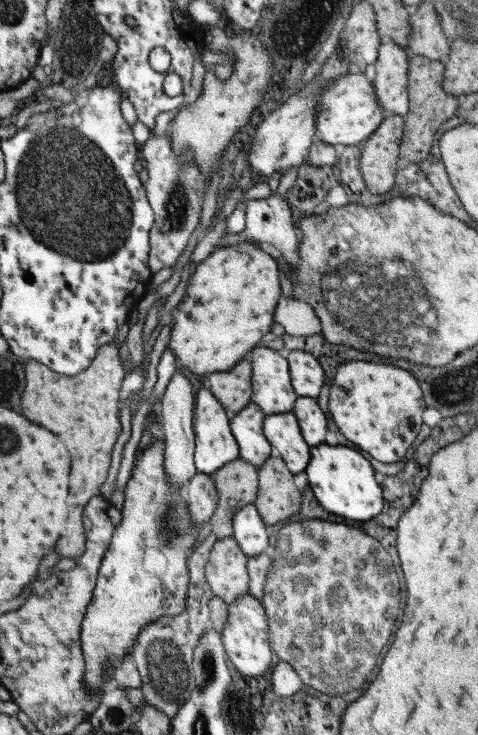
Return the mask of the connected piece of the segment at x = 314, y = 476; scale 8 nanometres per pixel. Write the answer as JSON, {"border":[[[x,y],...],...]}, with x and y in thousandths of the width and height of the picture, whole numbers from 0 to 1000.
{"border":[[[686,604],[651,608],[649,631],[634,645],[640,649],[638,654],[661,672],[665,683],[695,699],[749,710],[770,710],[774,705],[799,697],[803,688],[799,664],[782,653],[782,637],[759,615],[724,607]]]}

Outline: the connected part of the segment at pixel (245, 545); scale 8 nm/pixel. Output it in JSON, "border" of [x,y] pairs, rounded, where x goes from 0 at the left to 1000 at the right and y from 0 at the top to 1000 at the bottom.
{"border":[[[536,687],[508,688],[485,705],[487,731],[498,743],[521,758],[567,750],[565,729],[556,712],[544,703]]]}

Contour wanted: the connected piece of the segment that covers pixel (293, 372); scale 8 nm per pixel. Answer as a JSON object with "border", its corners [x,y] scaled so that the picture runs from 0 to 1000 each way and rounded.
{"border":[[[611,476],[598,480],[609,522],[621,537],[663,541],[682,513],[665,488],[632,476]]]}

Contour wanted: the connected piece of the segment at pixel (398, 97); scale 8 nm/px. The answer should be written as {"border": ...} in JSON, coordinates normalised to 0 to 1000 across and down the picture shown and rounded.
{"border":[[[824,56],[799,57],[785,84],[780,117],[810,158],[854,155],[854,71]]]}

